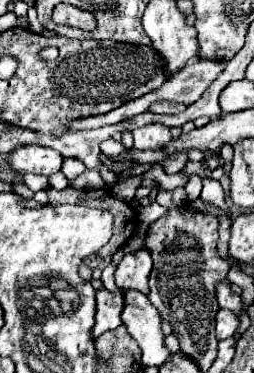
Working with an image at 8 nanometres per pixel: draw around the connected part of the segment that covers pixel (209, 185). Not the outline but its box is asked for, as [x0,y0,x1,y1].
[200,178,231,214]

